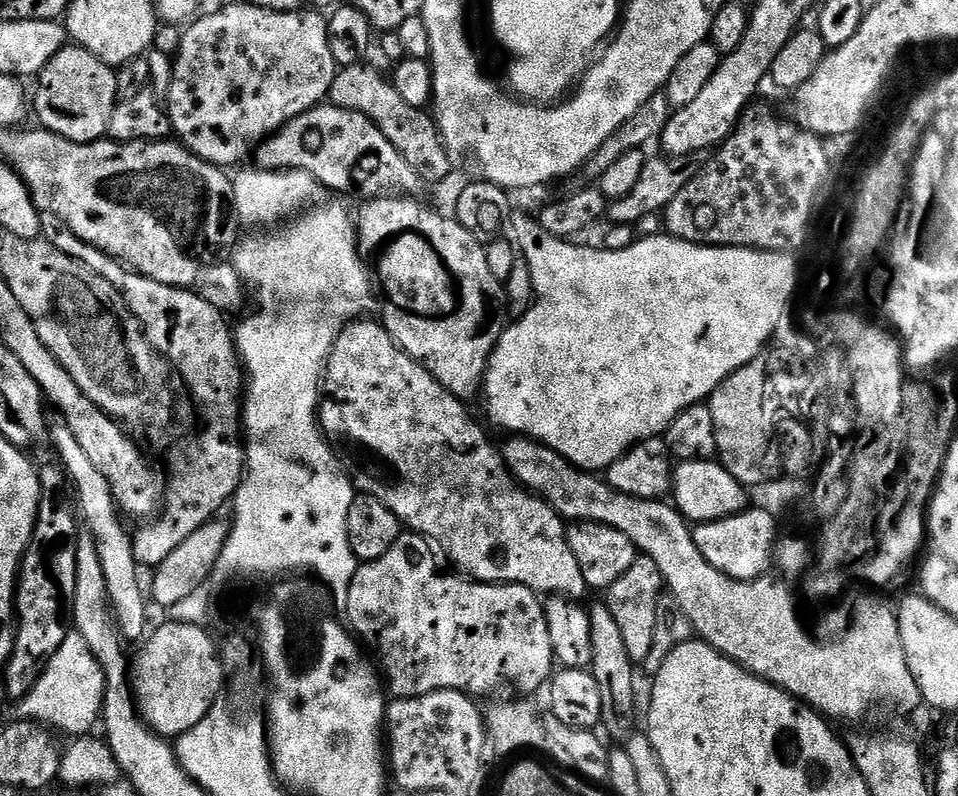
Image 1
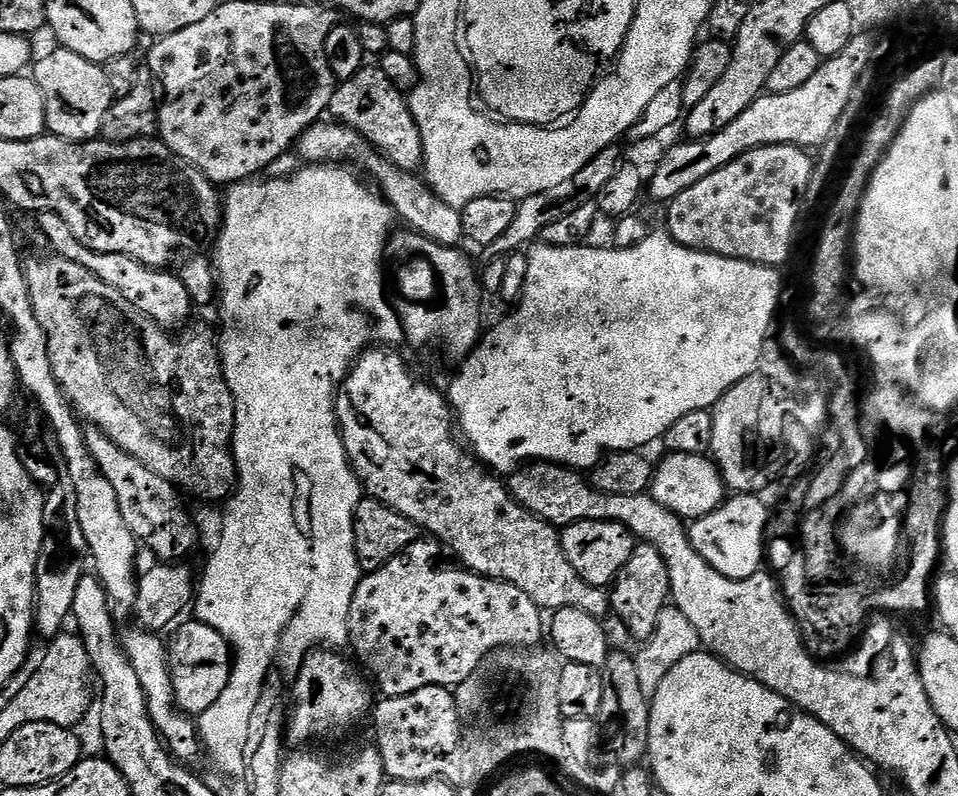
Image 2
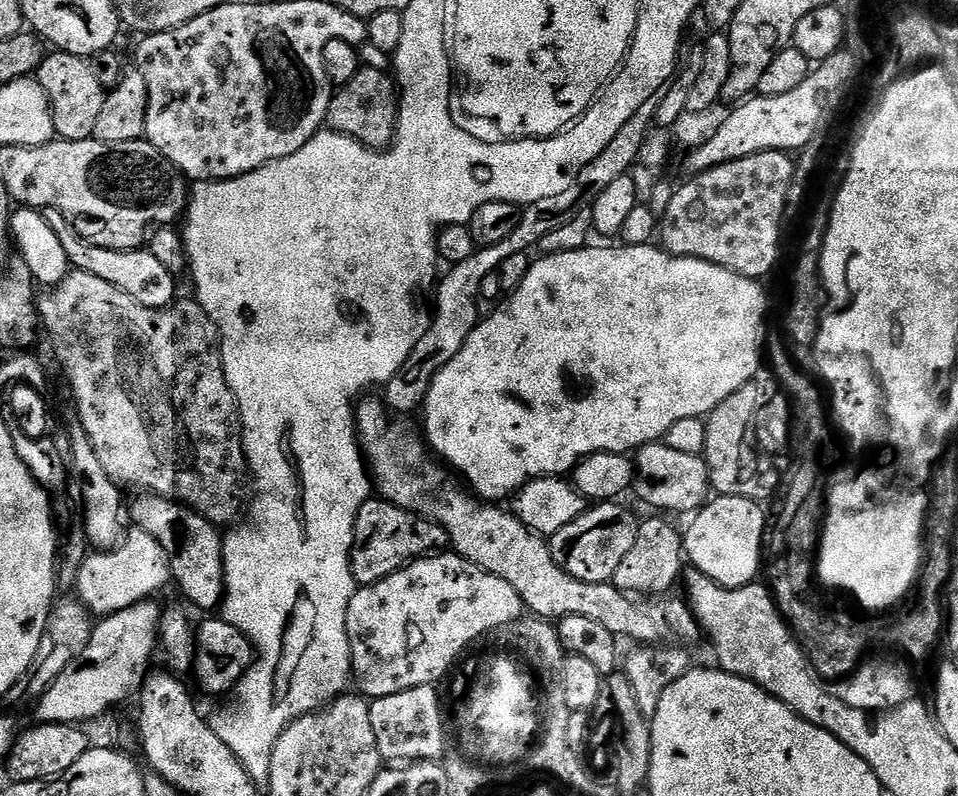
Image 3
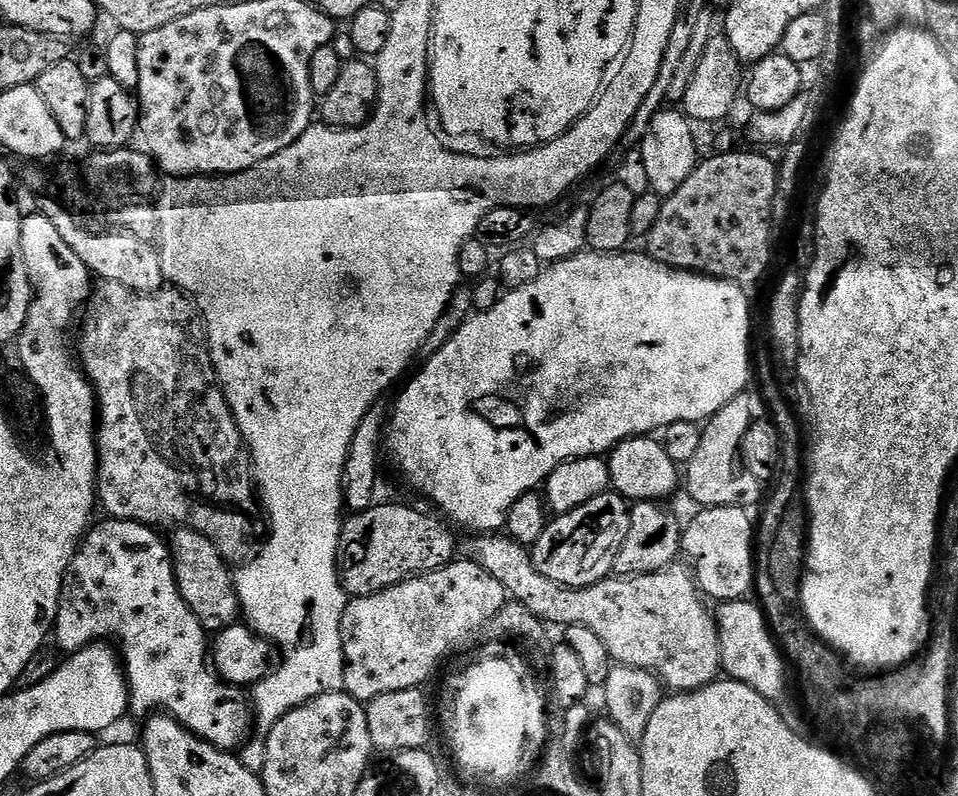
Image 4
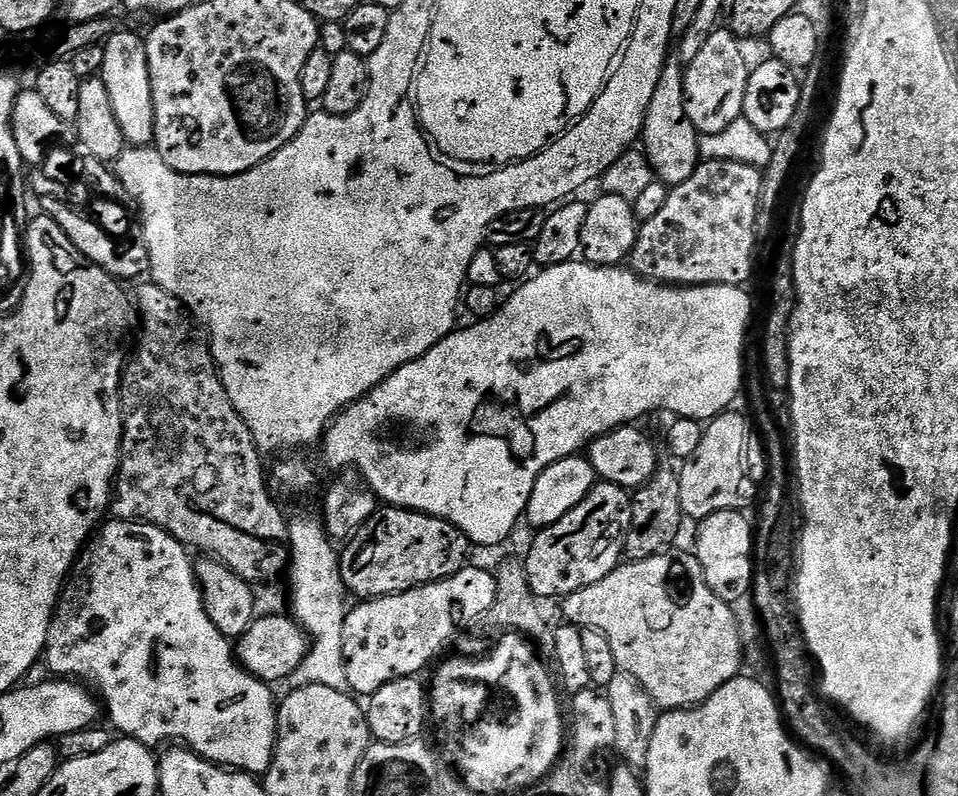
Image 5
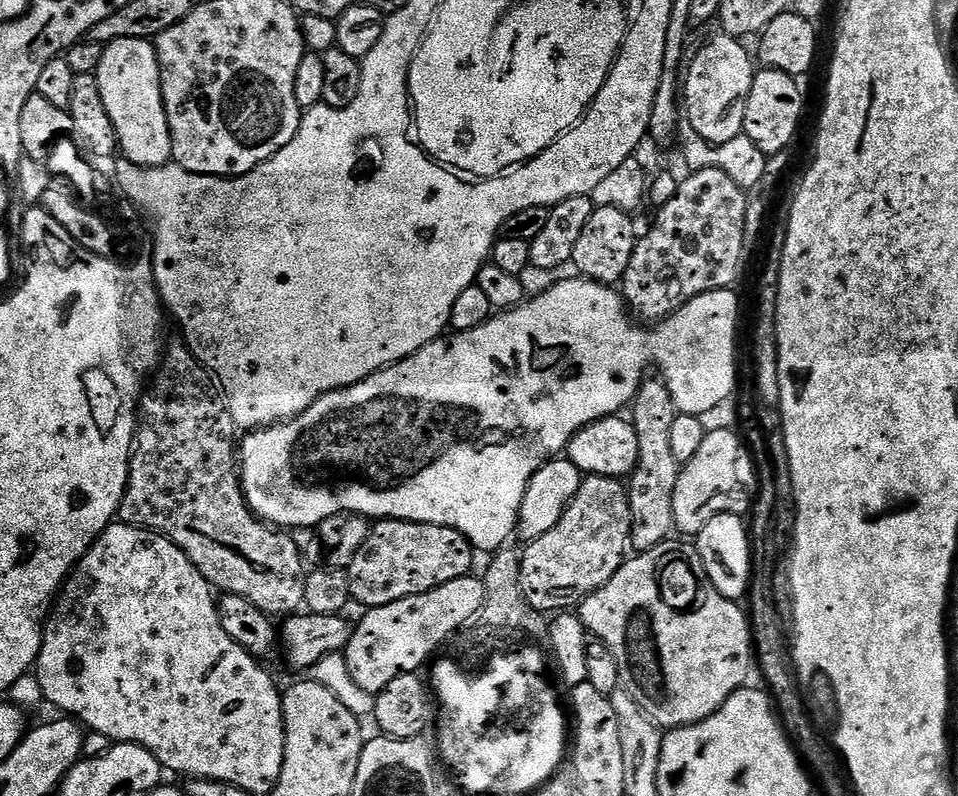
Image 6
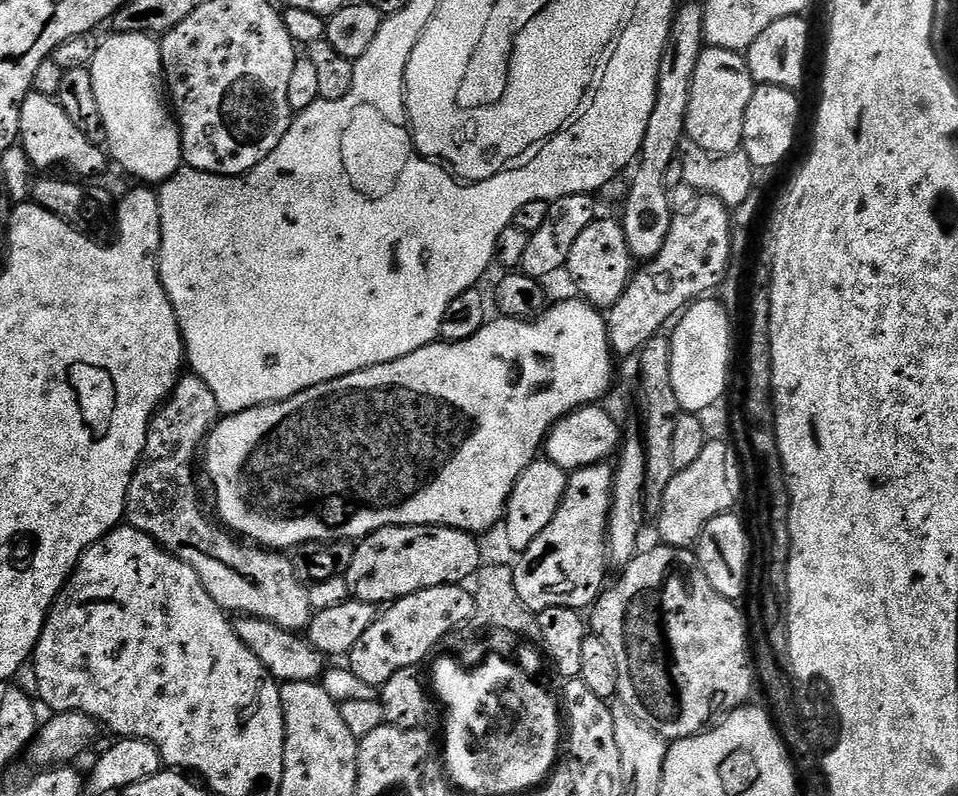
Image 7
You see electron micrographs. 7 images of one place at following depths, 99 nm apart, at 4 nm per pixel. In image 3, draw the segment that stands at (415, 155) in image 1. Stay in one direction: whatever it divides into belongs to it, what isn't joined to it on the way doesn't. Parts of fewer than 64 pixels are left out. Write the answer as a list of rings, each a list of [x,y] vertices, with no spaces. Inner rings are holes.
[[[361,67],[350,82],[339,85],[328,100],[326,124],[333,132],[349,136],[373,150],[383,150],[392,143],[396,132],[396,110],[398,107],[398,88],[392,84],[388,72]]]

